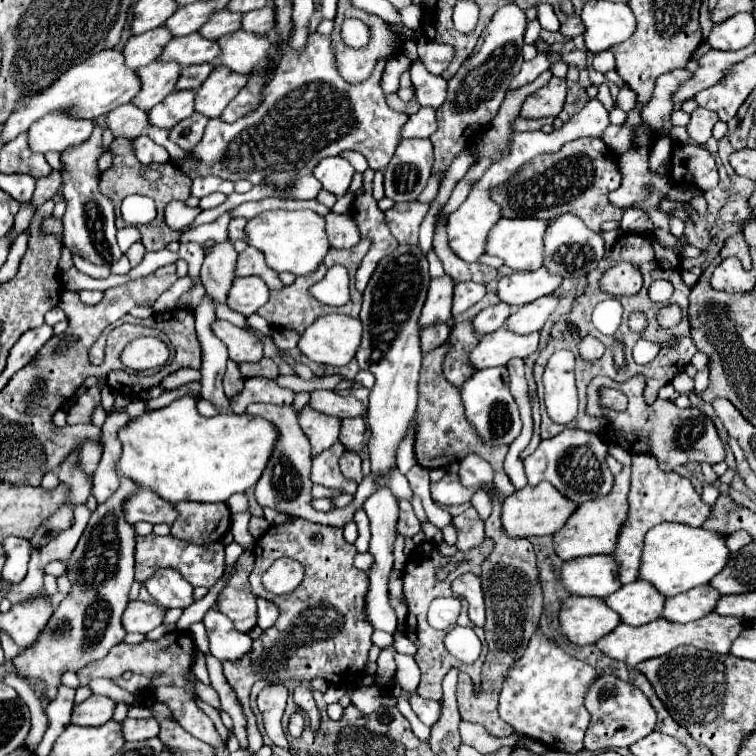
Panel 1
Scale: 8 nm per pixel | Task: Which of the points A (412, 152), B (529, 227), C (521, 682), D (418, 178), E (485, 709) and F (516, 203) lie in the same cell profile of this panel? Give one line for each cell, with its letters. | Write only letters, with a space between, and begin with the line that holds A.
A D
B
C
E
F

